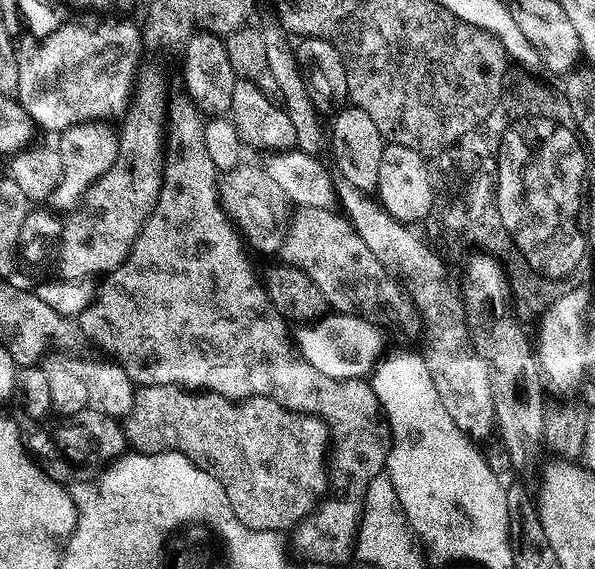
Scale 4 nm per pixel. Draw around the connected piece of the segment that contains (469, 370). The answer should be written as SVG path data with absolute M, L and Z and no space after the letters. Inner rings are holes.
M355 186L344 190L345 213L355 232L368 244L372 256L384 264L384 268L398 279L406 297L414 303L421 329L426 329L426 339L420 353L428 364L428 372L436 384L436 392L444 400L444 408L457 426L467 431L495 429L494 379L490 377L488 364L476 352L466 323L466 305L462 303L459 287L450 279L442 258L426 242L421 242L405 222L397 222L379 201L367 196Z

